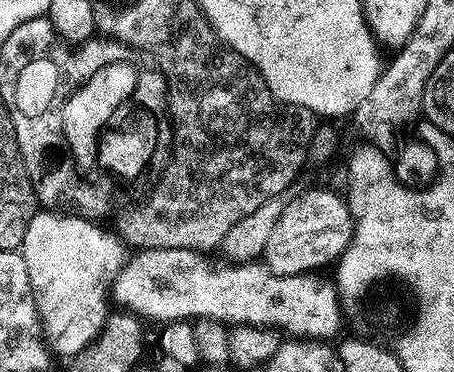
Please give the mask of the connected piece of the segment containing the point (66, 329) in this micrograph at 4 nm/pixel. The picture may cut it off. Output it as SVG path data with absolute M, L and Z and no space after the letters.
M38 212L31 224L27 224L27 236L23 236L23 244L19 247L27 260L27 276L31 276L31 292L37 305L39 330L54 355L77 355L100 332L107 315L107 291L117 271L127 261L122 239L116 233L108 234L103 227L97 225L101 224L71 214Z

